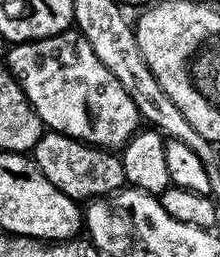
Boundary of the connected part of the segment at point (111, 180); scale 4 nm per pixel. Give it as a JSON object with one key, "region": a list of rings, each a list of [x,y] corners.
{"region":[[[44,130],[35,146],[33,158],[45,177],[49,177],[61,193],[76,201],[104,199],[114,191],[124,190],[127,183],[122,158],[114,150],[94,147],[92,143],[83,143],[56,131]]]}

